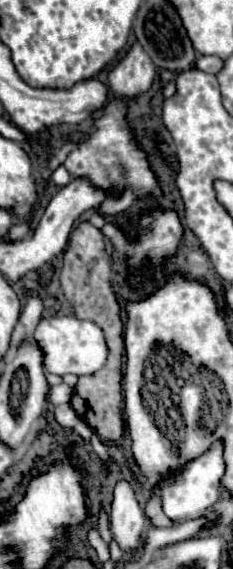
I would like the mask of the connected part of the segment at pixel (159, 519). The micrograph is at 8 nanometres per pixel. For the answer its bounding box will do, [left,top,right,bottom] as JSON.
[145,494,171,526]

